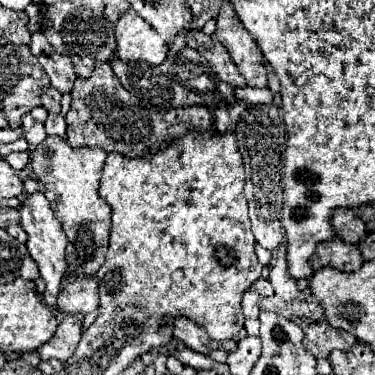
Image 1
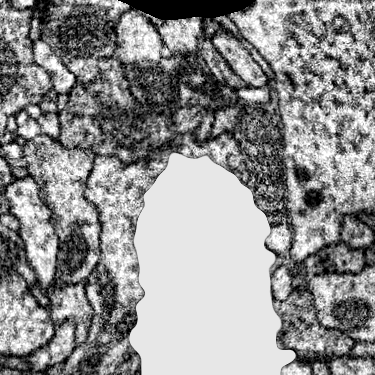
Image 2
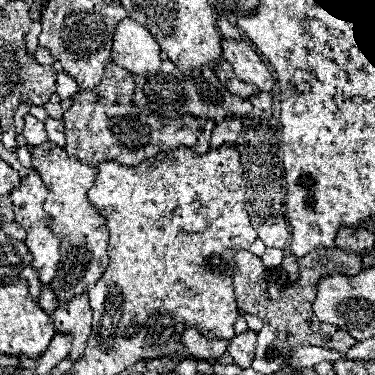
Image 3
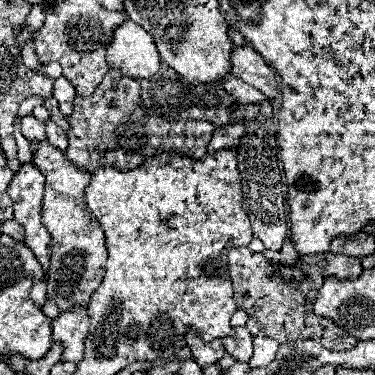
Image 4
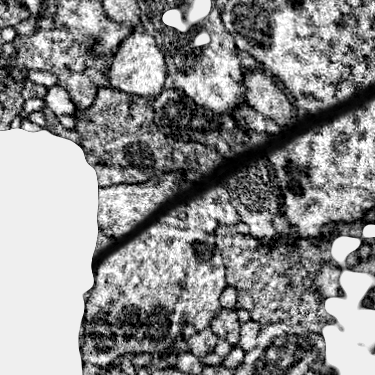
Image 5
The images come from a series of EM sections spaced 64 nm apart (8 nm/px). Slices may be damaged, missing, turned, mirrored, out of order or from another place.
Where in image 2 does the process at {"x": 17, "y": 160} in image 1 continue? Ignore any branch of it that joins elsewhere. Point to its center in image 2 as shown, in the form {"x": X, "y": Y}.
{"x": 13, "y": 151}

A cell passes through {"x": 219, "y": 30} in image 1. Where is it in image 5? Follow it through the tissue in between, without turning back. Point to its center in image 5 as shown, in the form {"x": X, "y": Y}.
{"x": 262, "y": 92}

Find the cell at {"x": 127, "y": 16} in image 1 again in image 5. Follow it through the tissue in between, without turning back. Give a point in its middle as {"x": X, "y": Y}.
{"x": 140, "y": 66}

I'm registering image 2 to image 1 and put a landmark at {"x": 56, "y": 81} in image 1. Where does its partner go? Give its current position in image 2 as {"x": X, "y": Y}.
{"x": 54, "y": 80}

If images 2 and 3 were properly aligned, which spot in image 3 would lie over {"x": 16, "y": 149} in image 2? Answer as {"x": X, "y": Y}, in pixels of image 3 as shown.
{"x": 24, "y": 156}

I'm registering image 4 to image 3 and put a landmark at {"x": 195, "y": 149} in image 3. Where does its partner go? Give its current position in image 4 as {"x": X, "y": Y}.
{"x": 195, "y": 149}

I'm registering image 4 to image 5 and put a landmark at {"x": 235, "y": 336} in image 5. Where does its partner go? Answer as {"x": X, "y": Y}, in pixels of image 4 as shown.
{"x": 245, "y": 350}

